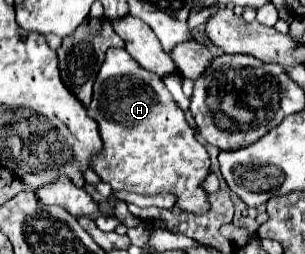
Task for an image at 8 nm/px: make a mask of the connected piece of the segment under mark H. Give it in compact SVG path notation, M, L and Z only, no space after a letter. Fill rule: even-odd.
M108 49L106 59L94 81L94 95L88 107L88 115L100 127L102 151L90 157L88 167L114 191L130 191L138 195L158 195L158 193L174 193L178 195L176 205L184 207L192 213L208 211L208 193L200 187L202 179L210 169L210 157L206 147L196 139L194 131L186 123L184 111L176 105L172 95L168 93L164 81L150 71L144 71L126 49Z

